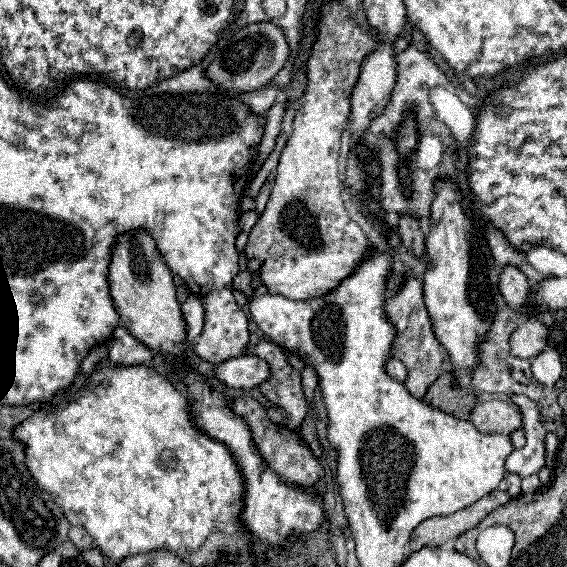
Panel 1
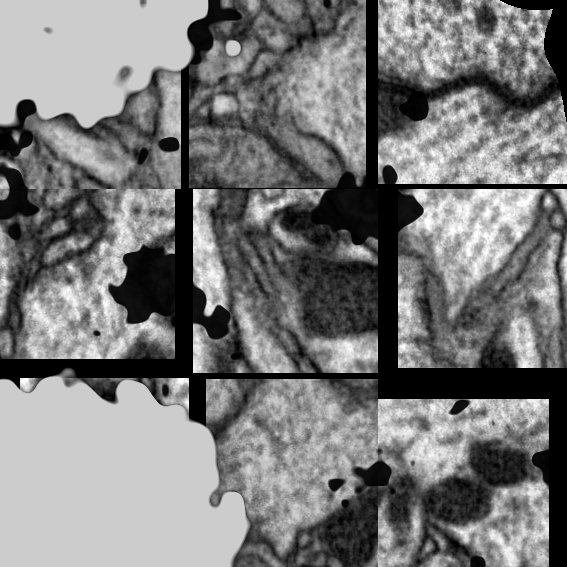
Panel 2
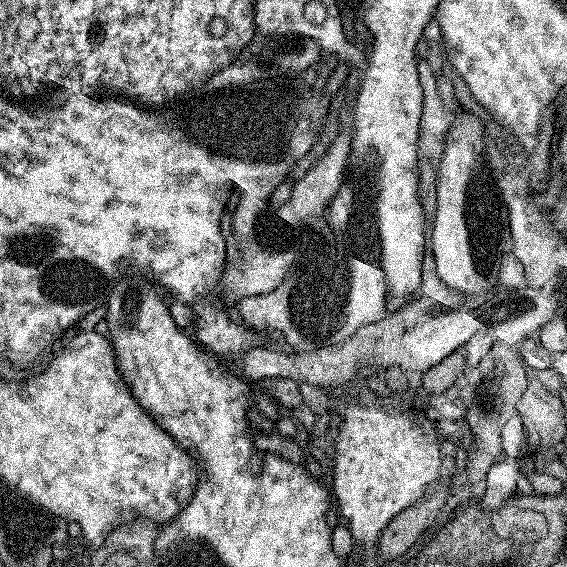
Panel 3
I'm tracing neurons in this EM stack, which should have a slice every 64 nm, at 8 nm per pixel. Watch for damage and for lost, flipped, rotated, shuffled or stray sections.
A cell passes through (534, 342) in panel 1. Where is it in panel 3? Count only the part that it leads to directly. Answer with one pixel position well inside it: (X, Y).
(553, 336)

